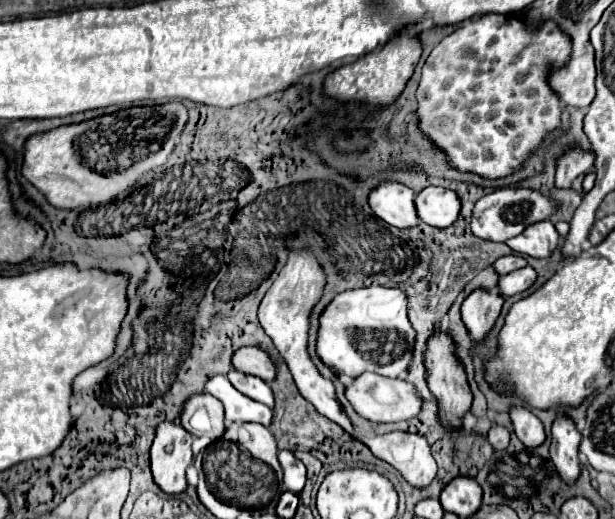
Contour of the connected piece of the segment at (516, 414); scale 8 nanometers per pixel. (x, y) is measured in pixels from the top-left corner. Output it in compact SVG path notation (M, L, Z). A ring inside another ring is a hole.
M517 406L511 410L511 422L515 428L517 438L525 444L525 448L535 450L545 442L545 430L541 420L537 420L537 416L533 412L529 412L523 406Z

